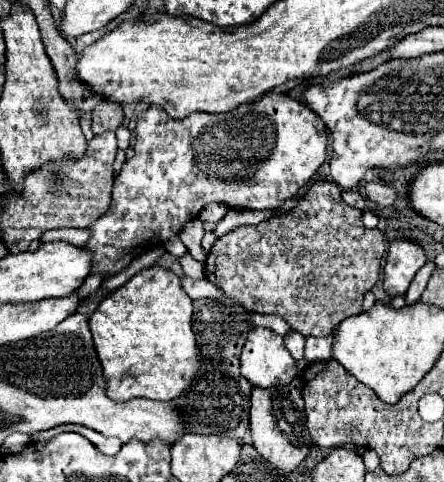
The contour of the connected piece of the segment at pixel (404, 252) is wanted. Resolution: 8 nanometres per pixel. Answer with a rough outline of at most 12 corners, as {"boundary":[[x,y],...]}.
{"boundary":[[393,240],[383,268],[387,294],[405,294],[427,262],[413,240]]}

